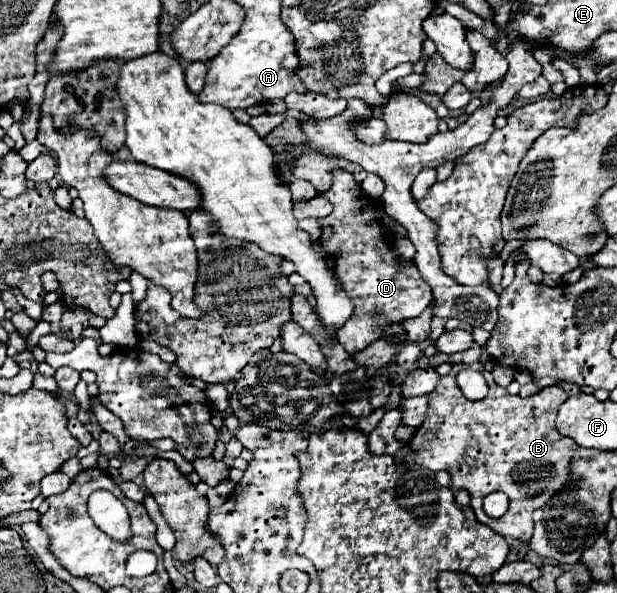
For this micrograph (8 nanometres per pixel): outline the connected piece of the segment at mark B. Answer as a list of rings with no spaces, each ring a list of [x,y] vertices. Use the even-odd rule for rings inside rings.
[[[480,362],[470,364],[470,366],[454,364],[450,374],[442,376],[438,386],[434,388],[434,392],[428,394],[430,408],[426,412],[426,418],[424,418],[422,426],[416,430],[416,434],[412,436],[412,440],[396,454],[396,458],[402,458],[406,462],[416,462],[432,472],[448,470],[452,476],[452,488],[454,490],[464,488],[470,494],[470,498],[472,498],[470,506],[474,508],[478,522],[490,526],[494,532],[498,532],[502,536],[512,536],[512,538],[528,542],[532,536],[532,512],[536,508],[546,506],[550,502],[550,496],[554,496],[562,488],[566,488],[566,484],[570,482],[570,460],[574,456],[574,450],[580,448],[574,440],[560,436],[554,426],[554,412],[558,412],[558,404],[562,404],[568,398],[568,394],[564,390],[560,390],[558,386],[548,386],[528,398],[522,398],[518,394],[510,396],[506,392],[506,388],[498,386],[494,382],[492,374],[486,372],[488,396],[482,400],[468,400],[468,398],[464,398],[464,394],[460,392],[460,388],[456,384],[456,374],[462,368],[480,370],[484,374],[484,366]],[[490,492],[504,492],[510,498],[508,512],[500,518],[490,518],[482,510],[482,500]]]

